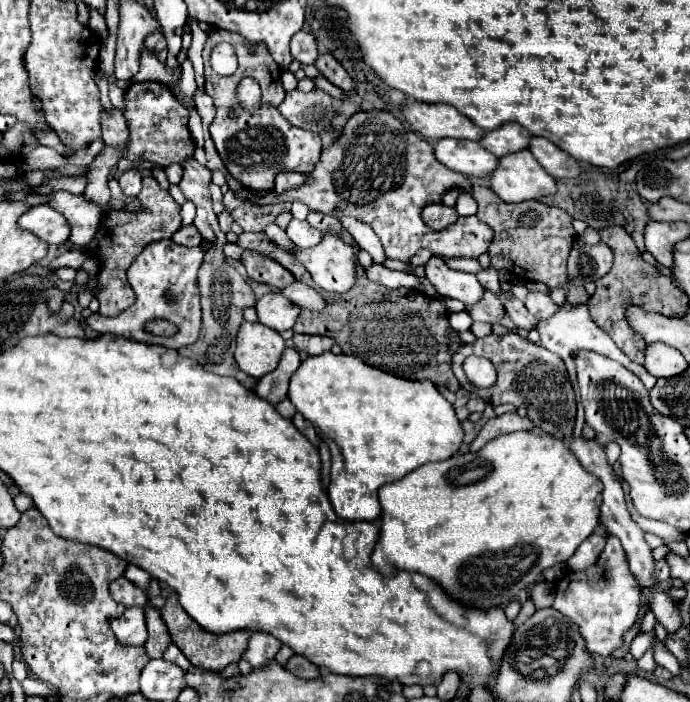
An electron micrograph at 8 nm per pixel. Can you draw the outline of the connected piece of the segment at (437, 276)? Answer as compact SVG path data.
M432 256L430 262L424 266L426 278L436 286L436 290L448 298L462 300L466 306L480 302L484 288L480 286L476 274L450 270L442 258Z

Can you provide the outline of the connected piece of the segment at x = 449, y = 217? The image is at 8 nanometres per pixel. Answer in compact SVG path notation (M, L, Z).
M430 204L430 206L424 208L422 218L424 218L424 222L426 222L432 230L440 232L440 230L448 228L450 224L454 224L460 216L458 216L458 212L456 212L454 208L448 208L448 206L444 206L444 204Z

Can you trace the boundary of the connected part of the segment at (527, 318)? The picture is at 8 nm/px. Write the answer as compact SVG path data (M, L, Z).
M508 281L500 282L501 289L503 291L502 302L505 308L505 313L514 320L514 324L526 332L534 330L536 328L536 322L540 322L538 318L532 318L532 314L528 314L528 310L524 306L523 302L513 298L510 295L512 284Z

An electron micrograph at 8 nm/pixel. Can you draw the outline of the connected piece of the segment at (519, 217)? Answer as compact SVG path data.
M480 184L472 186L472 196L478 202L478 218L494 230L494 240L490 244L492 266L506 270L508 274L526 280L542 282L548 288L568 286L566 284L566 260L572 244L576 242L576 232L572 228L572 216L560 208L546 206L542 202L518 202L508 204L496 198L496 194Z

